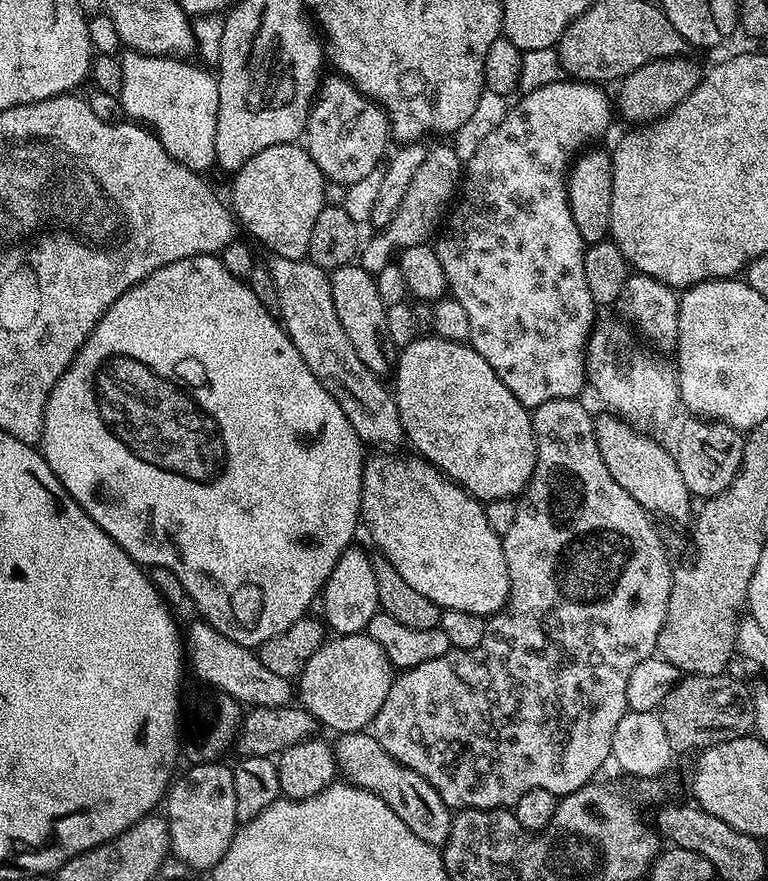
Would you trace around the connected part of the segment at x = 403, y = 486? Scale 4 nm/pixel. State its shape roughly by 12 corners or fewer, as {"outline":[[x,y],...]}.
{"outline":[[369,455],[360,515],[441,610],[512,594],[484,504],[423,458]]}

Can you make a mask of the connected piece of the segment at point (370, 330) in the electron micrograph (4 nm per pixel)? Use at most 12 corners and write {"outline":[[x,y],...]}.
{"outline":[[331,269],[338,322],[371,372],[389,371],[388,309],[375,275]]}

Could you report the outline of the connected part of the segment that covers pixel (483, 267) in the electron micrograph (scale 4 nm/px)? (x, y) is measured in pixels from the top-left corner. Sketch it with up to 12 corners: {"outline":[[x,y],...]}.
{"outline":[[592,82],[521,95],[434,244],[468,340],[534,410],[586,388],[598,310],[568,148]]}

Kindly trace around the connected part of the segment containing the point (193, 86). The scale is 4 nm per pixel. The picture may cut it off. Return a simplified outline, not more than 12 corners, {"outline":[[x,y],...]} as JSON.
{"outline":[[125,51],[118,102],[171,156],[215,165],[218,86],[178,56]]}

